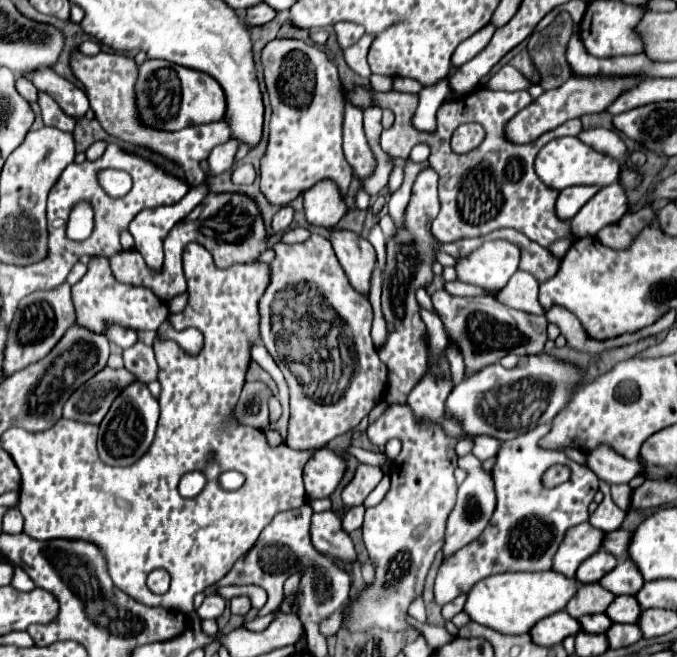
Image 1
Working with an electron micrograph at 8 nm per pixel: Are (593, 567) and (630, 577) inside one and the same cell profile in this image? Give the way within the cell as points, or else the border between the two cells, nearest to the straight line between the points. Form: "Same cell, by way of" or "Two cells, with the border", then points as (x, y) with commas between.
Two cells, with the border (599, 582), (600, 578), (604, 577), (604, 574), (609, 574), (610, 570), (613, 570), (617, 566), (617, 561), (619, 559)

